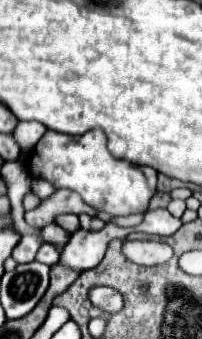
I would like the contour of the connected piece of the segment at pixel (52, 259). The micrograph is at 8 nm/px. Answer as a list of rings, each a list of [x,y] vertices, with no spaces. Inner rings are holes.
[[[42,244],[38,254],[36,254],[36,260],[40,260],[42,264],[48,264],[48,266],[54,266],[60,258],[60,252],[56,250],[54,244]]]

